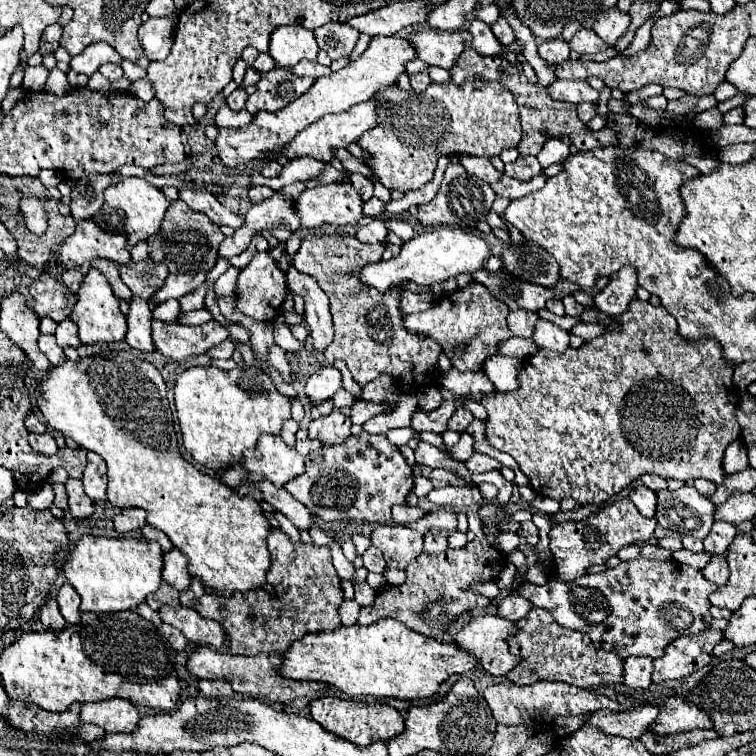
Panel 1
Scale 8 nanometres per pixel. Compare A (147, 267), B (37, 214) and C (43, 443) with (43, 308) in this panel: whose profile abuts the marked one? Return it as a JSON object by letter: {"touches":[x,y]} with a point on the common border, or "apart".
{"A":"apart","B":"apart","C":"apart"}

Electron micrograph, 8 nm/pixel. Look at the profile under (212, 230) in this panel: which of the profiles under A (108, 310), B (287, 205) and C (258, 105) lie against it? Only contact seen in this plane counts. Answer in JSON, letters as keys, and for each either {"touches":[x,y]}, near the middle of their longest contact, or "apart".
{"A":"apart","B":{"touches":[218,246]},"C":"apart"}

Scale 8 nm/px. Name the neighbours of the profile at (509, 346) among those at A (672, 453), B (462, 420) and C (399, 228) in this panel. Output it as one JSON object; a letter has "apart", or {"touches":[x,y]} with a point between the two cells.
{"A":{"touches":[530,356]},"B":"apart","C":"apart"}

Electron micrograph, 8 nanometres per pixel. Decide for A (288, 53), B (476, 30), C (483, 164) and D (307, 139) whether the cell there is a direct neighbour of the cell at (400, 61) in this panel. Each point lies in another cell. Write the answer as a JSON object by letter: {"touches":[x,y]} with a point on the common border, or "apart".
{"A":"apart","B":"apart","C":"apart","D":{"touches":[323,116]}}

